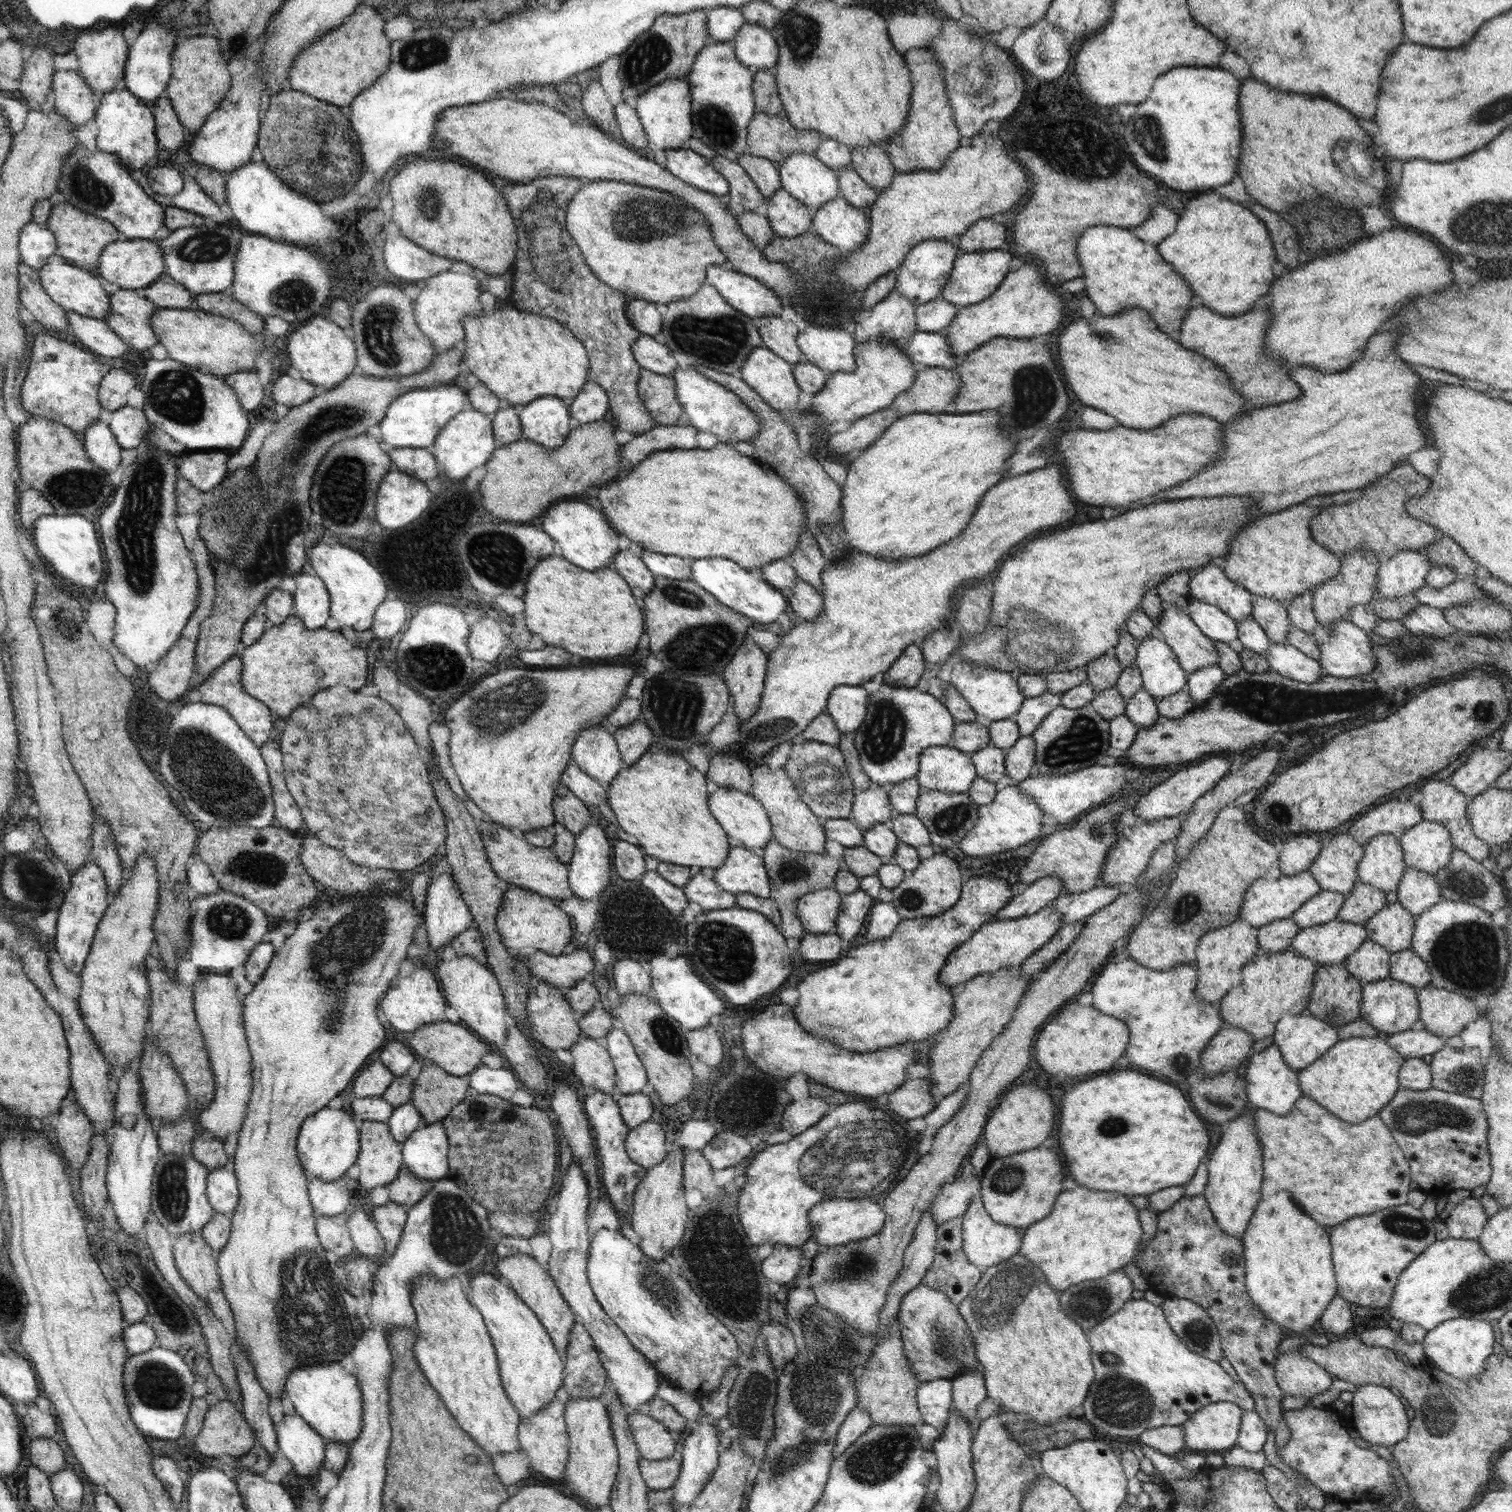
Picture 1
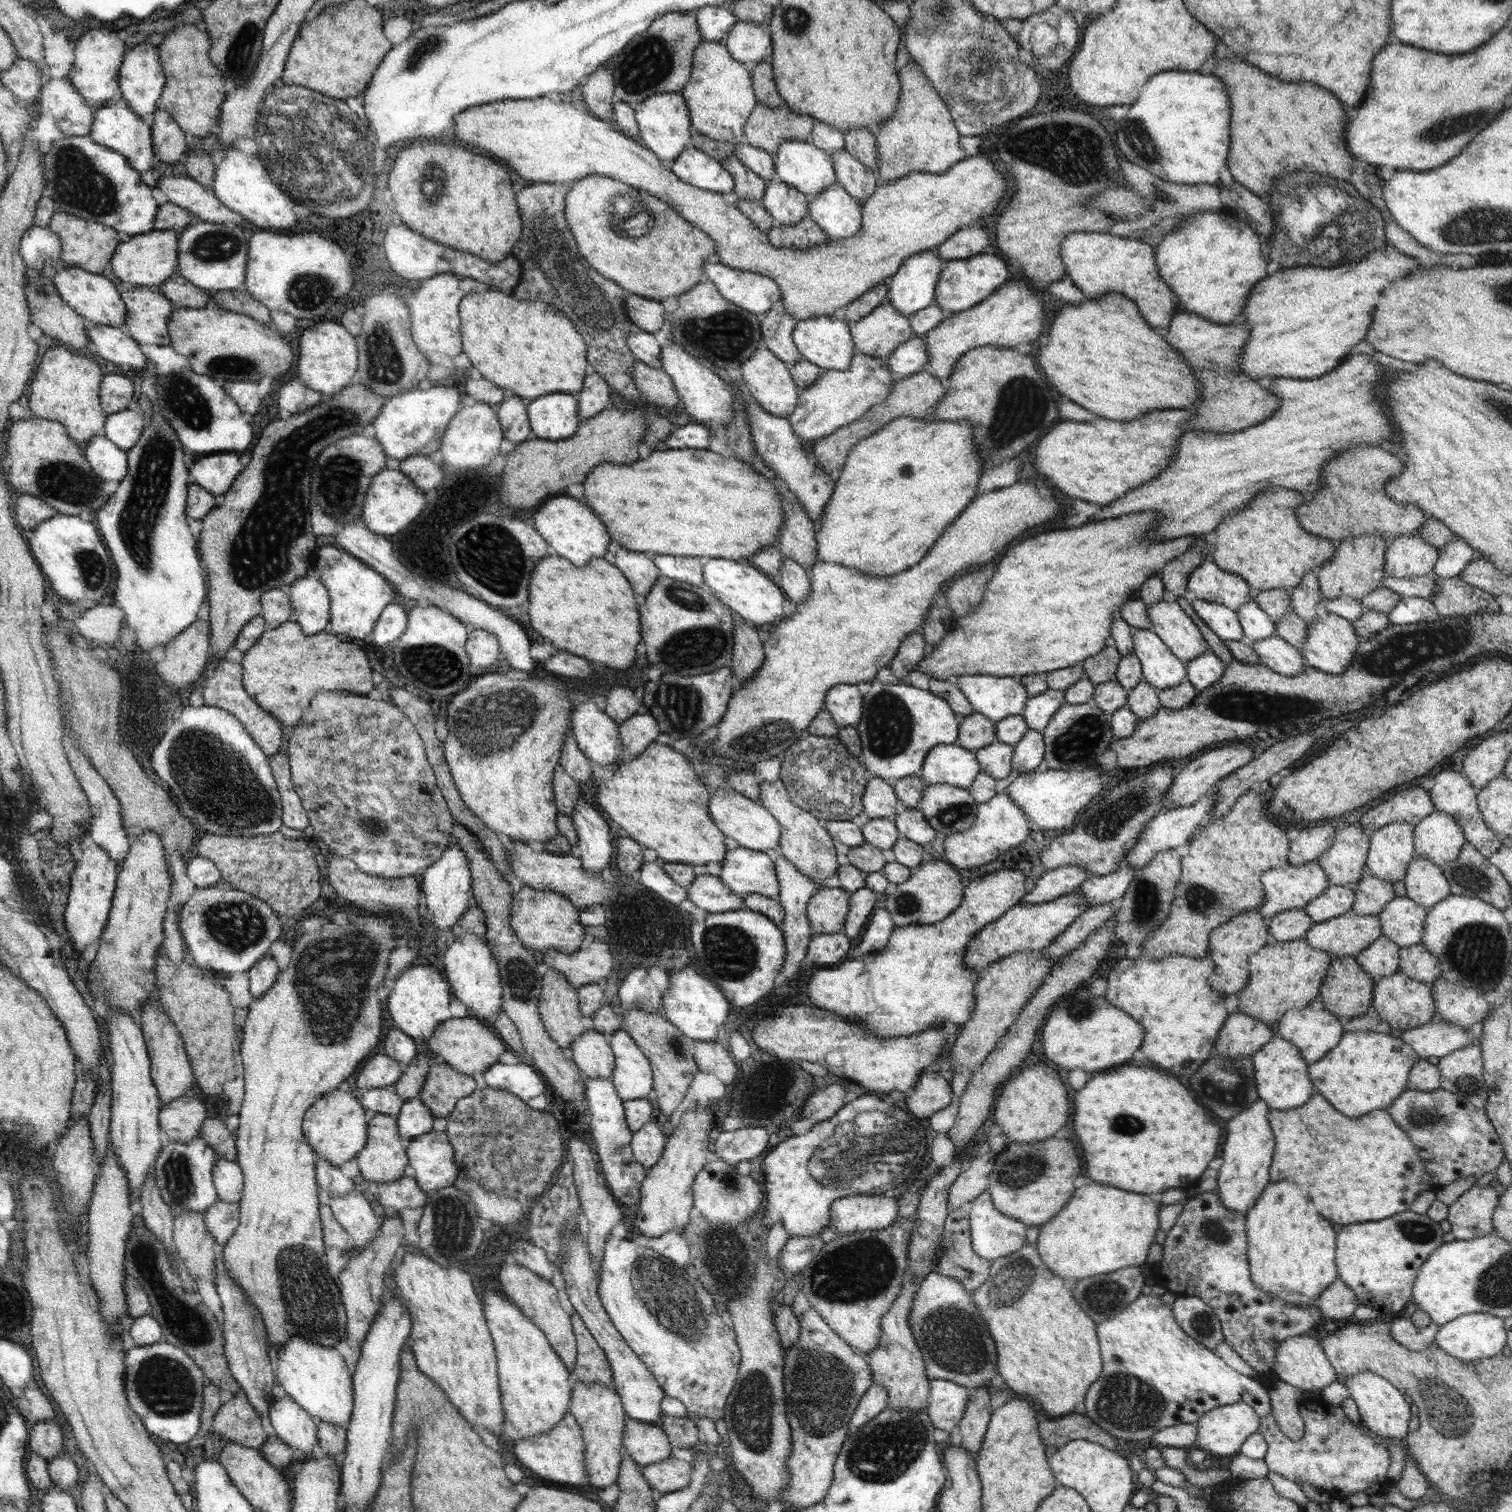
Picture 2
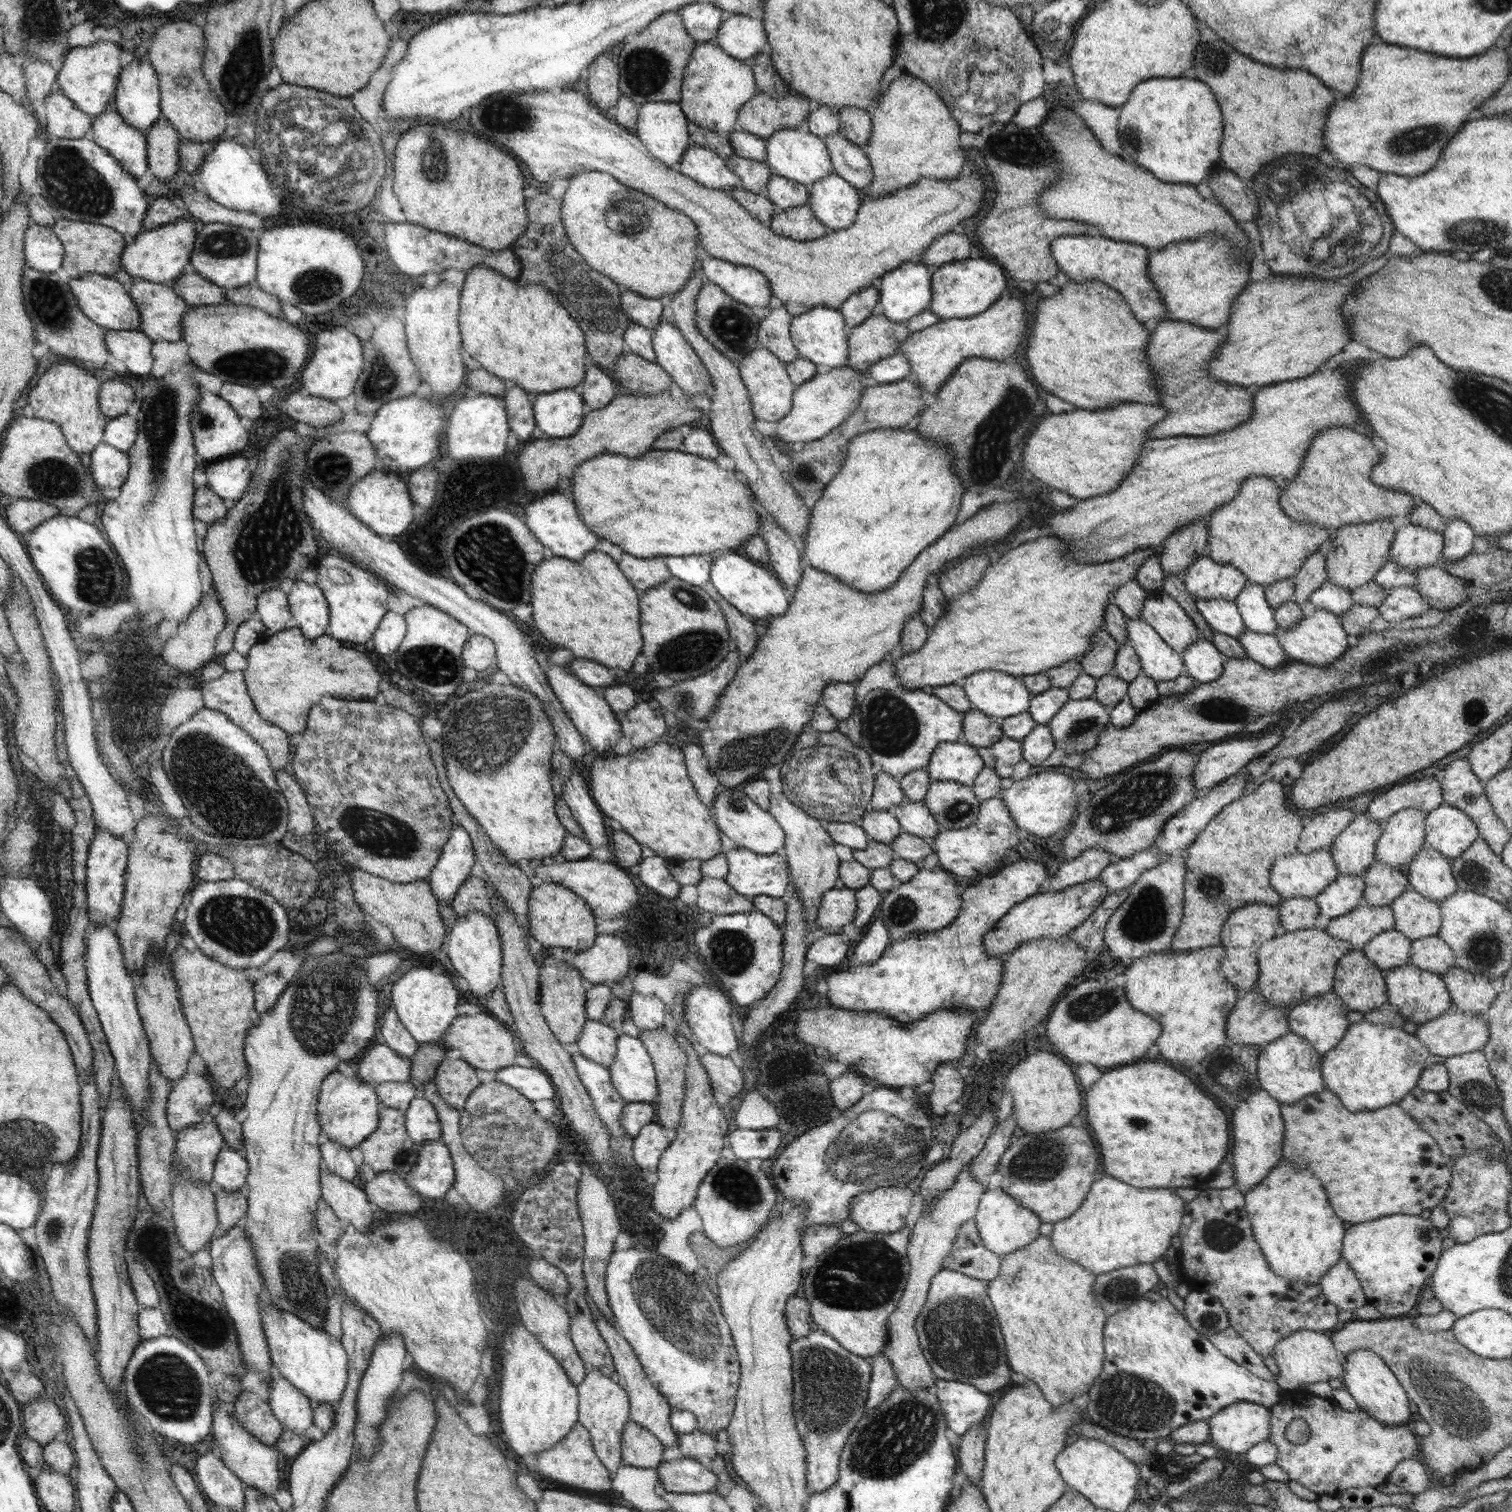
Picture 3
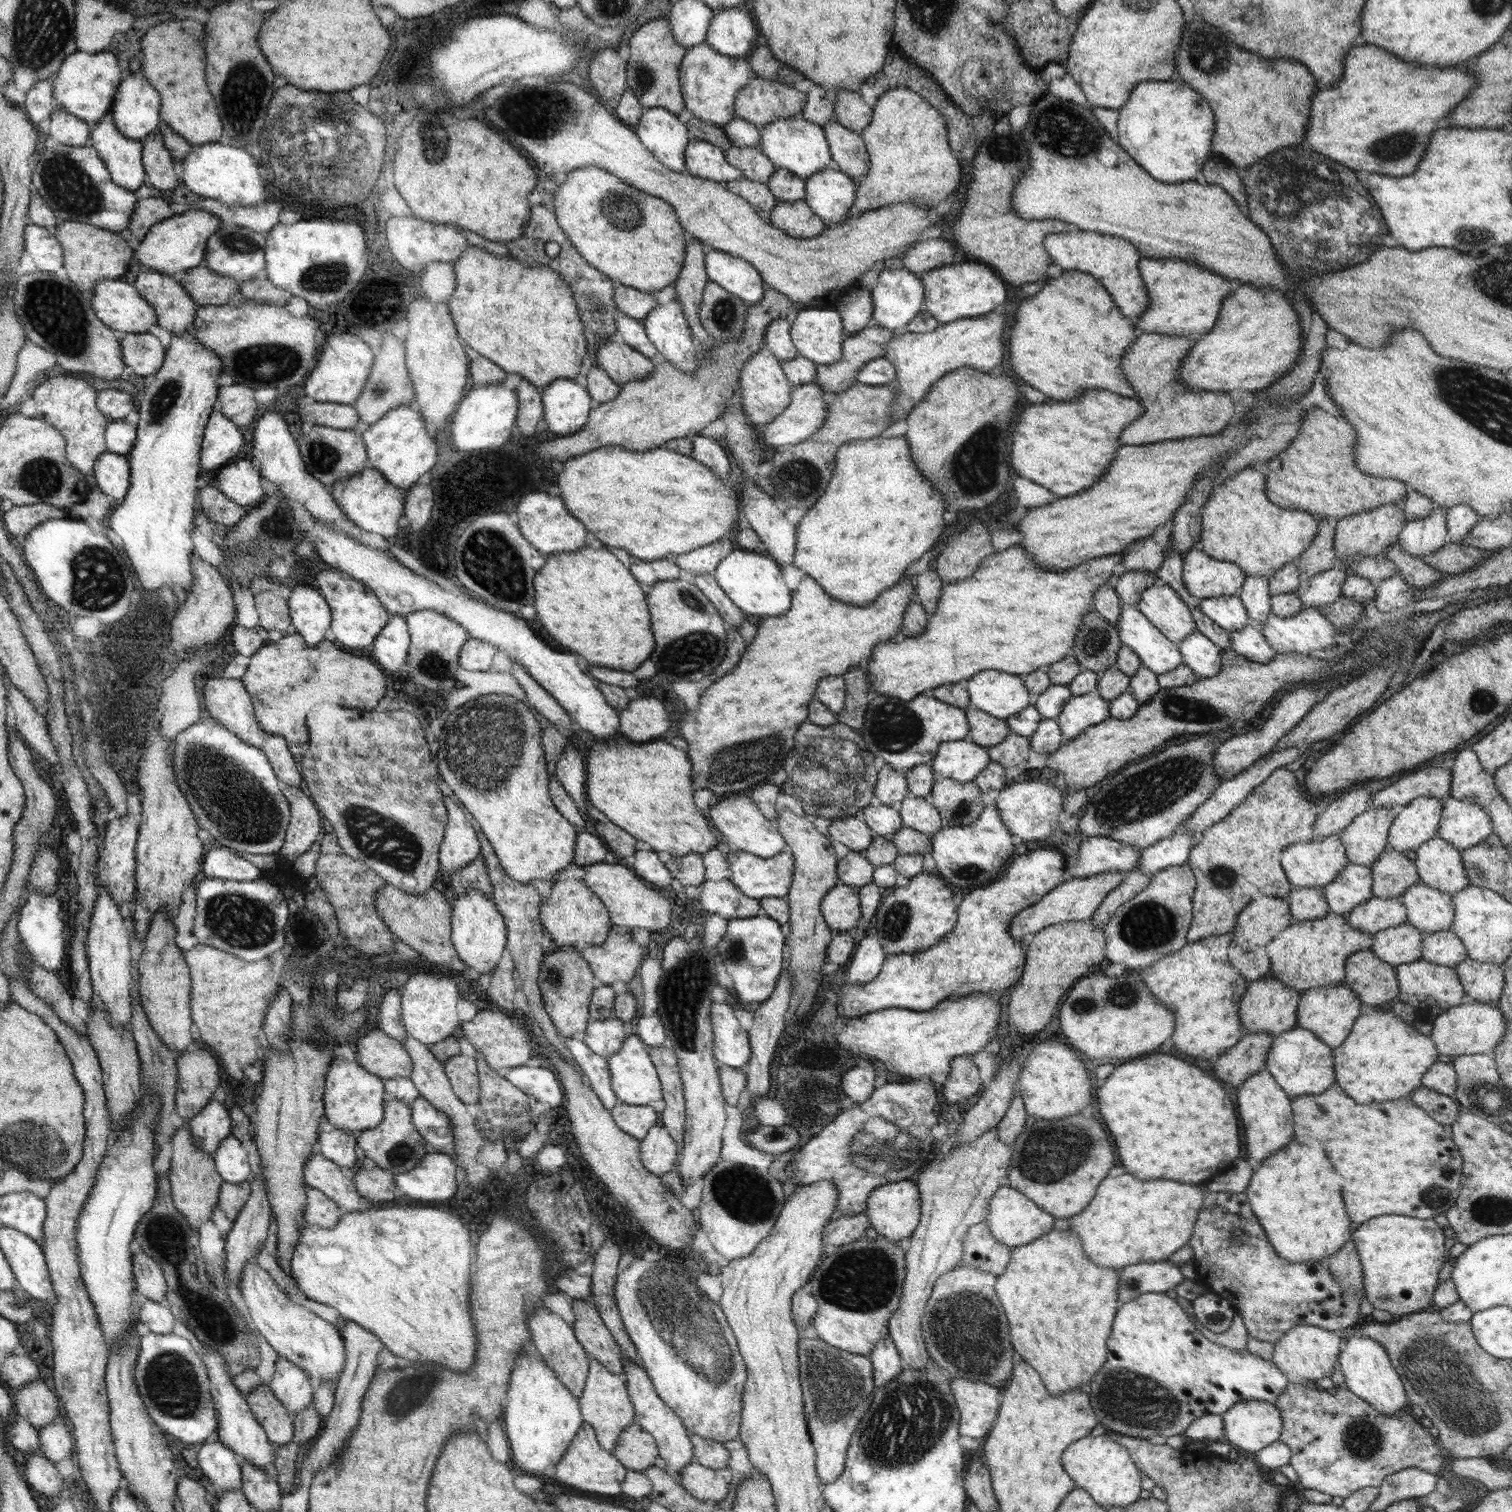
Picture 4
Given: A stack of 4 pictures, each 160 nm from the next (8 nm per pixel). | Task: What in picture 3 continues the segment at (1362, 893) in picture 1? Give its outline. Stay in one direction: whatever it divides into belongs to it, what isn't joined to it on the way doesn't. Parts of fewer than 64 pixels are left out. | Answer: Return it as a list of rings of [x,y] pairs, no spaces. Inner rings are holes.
[[[1375,860],[1363,874],[1365,882],[1363,904],[1389,906],[1395,898],[1406,891],[1409,882],[1398,866],[1388,866]]]

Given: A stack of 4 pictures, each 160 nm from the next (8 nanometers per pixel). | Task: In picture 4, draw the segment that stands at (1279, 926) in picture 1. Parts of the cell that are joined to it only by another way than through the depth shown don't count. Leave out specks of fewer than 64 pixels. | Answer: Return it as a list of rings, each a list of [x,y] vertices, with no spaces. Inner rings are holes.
[[[1294,887],[1283,899],[1288,903],[1293,923],[1312,921],[1329,914],[1322,887]]]

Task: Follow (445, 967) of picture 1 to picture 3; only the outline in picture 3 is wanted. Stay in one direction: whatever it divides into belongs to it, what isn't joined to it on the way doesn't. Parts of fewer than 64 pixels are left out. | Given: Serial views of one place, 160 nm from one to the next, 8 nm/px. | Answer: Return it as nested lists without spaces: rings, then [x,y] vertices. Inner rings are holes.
[[[471,910],[466,916],[458,918],[449,935],[448,957],[458,976],[468,982],[472,996],[483,1001],[496,988],[501,990],[503,978],[500,978],[500,966],[503,966],[503,954],[500,954],[500,930],[489,915]]]

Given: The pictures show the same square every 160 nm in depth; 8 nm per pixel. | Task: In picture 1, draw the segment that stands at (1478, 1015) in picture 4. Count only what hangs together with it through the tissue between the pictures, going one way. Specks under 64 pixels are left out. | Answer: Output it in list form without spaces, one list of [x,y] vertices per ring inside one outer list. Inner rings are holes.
[[[1405,1030],[1384,1036],[1385,1041],[1404,1059],[1422,1059],[1434,1055],[1445,1043],[1445,1038],[1430,1034],[1427,1030]]]

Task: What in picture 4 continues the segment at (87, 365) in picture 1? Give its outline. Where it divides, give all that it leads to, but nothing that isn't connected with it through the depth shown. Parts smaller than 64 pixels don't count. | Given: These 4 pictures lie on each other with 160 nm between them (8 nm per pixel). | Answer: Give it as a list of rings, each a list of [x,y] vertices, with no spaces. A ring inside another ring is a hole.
[[[59,375],[42,380],[32,393],[36,402],[37,419],[44,419],[57,427],[67,442],[66,452],[68,462],[85,477],[92,477],[95,464],[101,456],[107,453],[106,430],[108,420],[96,408],[96,390],[83,380],[71,375]]]

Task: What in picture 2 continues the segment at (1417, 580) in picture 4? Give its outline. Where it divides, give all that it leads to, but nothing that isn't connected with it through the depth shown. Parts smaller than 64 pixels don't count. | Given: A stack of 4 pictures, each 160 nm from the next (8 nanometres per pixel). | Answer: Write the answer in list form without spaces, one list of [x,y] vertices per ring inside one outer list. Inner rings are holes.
[[[1433,574],[1432,577],[1434,582],[1438,584],[1438,590],[1435,590],[1431,601],[1441,618],[1501,612],[1494,596],[1488,594],[1485,590],[1471,586],[1459,577],[1440,579]]]

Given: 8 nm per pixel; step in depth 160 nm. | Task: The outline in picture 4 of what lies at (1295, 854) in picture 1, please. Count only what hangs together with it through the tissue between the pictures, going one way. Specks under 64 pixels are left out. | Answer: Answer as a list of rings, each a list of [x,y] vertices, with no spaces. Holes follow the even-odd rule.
[[[1358,786],[1336,798],[1317,816],[1314,823],[1313,840],[1341,833],[1359,814],[1368,808],[1370,791],[1368,786]]]

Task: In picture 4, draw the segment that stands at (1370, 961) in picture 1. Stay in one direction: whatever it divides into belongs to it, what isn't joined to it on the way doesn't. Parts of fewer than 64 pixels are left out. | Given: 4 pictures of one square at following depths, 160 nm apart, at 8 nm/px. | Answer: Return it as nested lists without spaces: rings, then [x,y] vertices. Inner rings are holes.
[[[1405,923],[1404,925],[1390,927],[1374,933],[1374,944],[1369,950],[1384,963],[1394,967],[1404,965],[1421,959],[1423,936],[1424,934],[1420,933],[1416,927]]]

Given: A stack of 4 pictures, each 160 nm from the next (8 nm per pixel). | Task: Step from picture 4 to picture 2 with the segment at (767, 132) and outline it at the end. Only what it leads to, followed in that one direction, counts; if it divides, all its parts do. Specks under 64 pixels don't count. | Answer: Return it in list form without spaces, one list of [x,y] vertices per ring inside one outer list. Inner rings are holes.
[[[810,141],[783,142],[774,155],[775,172],[782,182],[796,187],[809,198],[837,183],[834,162],[827,151]]]

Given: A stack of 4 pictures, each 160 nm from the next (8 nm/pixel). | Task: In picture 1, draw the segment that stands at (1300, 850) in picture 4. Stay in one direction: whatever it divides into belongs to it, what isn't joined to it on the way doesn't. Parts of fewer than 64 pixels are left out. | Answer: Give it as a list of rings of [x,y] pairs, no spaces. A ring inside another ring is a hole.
[[[1309,870],[1292,876],[1282,875],[1280,878],[1260,878],[1253,882],[1244,893],[1239,910],[1239,918],[1254,928],[1268,925],[1282,918],[1290,918],[1309,898],[1316,896],[1320,885]]]

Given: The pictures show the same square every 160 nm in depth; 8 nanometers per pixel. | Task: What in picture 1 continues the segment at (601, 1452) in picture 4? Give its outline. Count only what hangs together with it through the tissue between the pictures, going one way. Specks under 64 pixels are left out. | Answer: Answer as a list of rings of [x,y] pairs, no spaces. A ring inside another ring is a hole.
[[[562,1395],[556,1396],[551,1405],[544,1406],[544,1410],[536,1416],[522,1420],[519,1428],[519,1444],[520,1451],[530,1458],[533,1471],[554,1480],[567,1476],[571,1454],[571,1434],[566,1422],[566,1401]]]

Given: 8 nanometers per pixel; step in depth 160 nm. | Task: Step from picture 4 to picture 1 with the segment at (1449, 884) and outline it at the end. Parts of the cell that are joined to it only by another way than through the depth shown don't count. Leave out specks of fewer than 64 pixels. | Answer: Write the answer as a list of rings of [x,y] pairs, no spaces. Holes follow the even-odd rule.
[[[1413,868],[1404,871],[1396,892],[1398,902],[1416,917],[1442,900],[1435,875]]]

